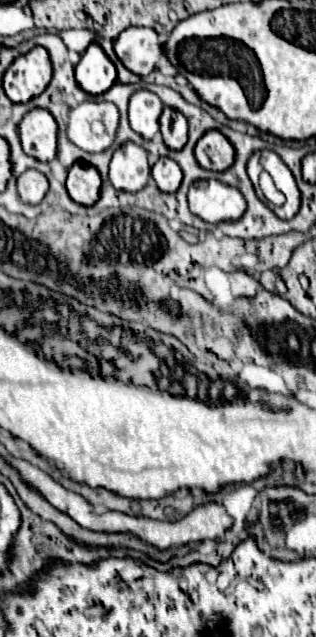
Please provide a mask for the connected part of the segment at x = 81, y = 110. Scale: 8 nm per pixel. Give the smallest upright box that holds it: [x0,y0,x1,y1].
[68,102,120,152]

